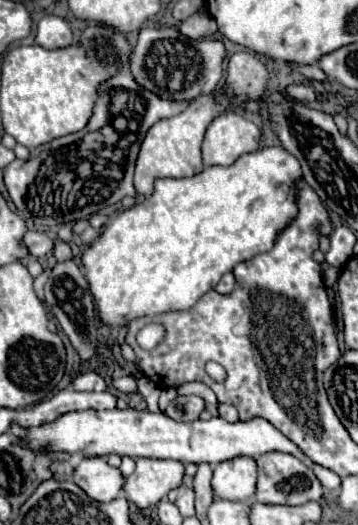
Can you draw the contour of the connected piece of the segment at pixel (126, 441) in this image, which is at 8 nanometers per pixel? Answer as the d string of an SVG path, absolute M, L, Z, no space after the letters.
M89 409L89 411L77 411L77 413L63 413L51 423L27 427L27 435L19 439L19 445L31 451L83 453L85 457L95 457L95 455L101 457L101 455L115 453L119 457L127 455L133 459L137 457L177 459L177 461L195 463L195 465L201 465L201 463L217 465L221 461L227 461L239 455L257 459L265 453L281 451L281 453L293 453L293 457L297 457L299 461L305 461L305 465L309 465L313 473L317 473L317 479L321 481L325 489L335 491L341 485L339 475L335 475L331 469L325 469L309 461L309 457L305 457L305 453L301 453L301 449L297 449L293 441L289 441L269 421L259 419L259 417L251 421L237 421L237 423L229 423L221 417L213 417L209 421L197 419L191 423L181 423L181 421L173 421L165 413L135 411L135 409L101 409L101 411Z

